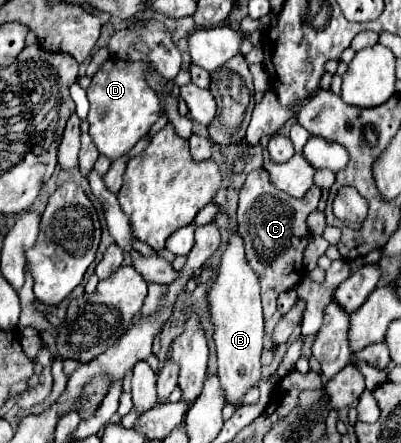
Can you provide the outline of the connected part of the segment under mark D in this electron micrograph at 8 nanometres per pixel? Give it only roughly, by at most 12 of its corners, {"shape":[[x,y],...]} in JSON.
{"shape":[[109,57],[87,89],[89,135],[111,161],[159,119],[143,61]]}

